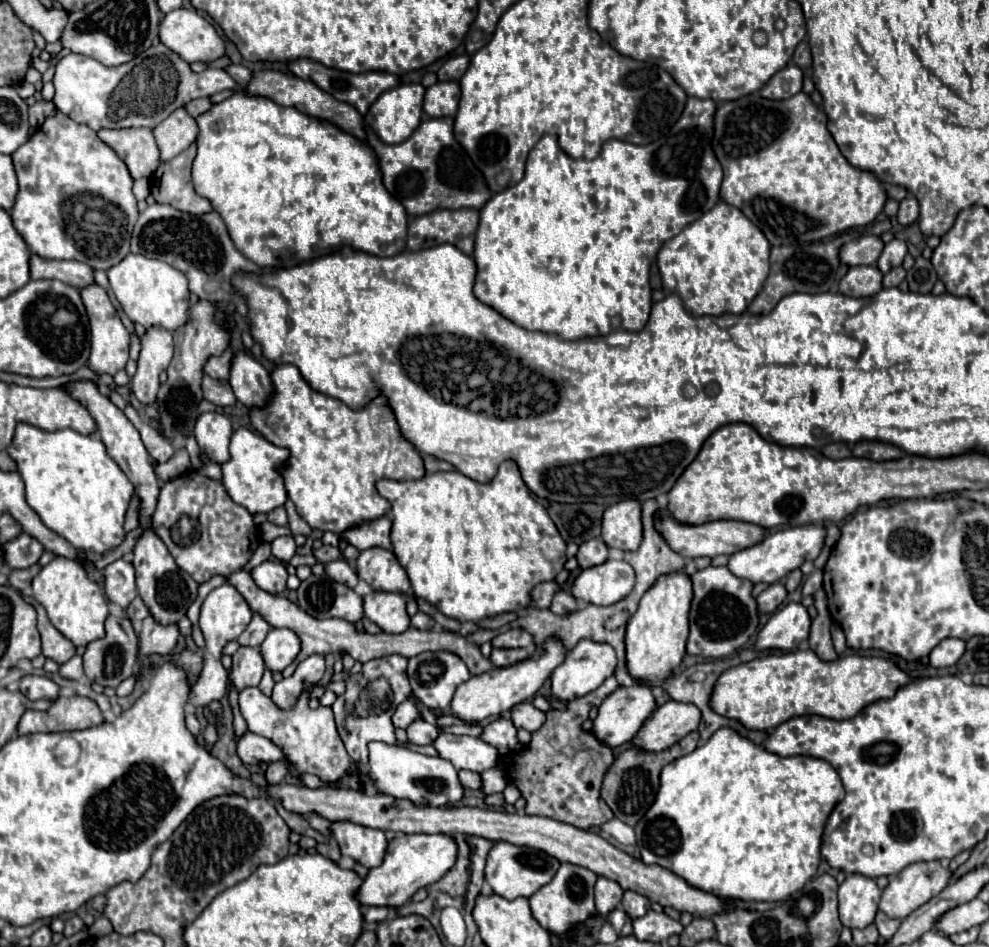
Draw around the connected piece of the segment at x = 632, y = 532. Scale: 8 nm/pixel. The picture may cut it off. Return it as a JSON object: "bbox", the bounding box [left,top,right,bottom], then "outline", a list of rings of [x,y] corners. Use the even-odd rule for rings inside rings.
{"bbox":[602,500,642,550],"outline":[[[624,500],[608,506],[602,516],[602,540],[608,548],[638,550],[642,542],[640,502]]]}

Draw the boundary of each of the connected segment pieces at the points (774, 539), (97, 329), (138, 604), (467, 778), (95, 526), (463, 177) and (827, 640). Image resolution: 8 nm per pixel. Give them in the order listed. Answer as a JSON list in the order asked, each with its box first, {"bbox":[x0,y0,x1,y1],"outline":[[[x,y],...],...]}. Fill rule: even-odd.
[{"bbox":[728,524,826,584],"outline":[[[818,524],[776,530],[776,532],[768,534],[762,542],[754,544],[750,548],[744,548],[740,552],[734,552],[730,556],[728,568],[738,578],[746,578],[746,580],[752,580],[752,582],[768,582],[768,584],[774,584],[780,578],[784,578],[788,572],[800,568],[806,560],[814,562],[818,558],[820,550],[824,548],[824,540],[826,540],[826,528],[824,526],[818,526]]]},{"bbox":[82,284,130,376],"outline":[[[98,284],[86,286],[82,288],[82,300],[84,306],[88,310],[88,318],[90,318],[90,358],[88,358],[88,368],[100,376],[100,374],[110,374],[114,376],[118,370],[122,370],[128,362],[128,350],[130,350],[130,334],[124,328],[124,324],[120,322],[120,316],[116,312],[116,308],[112,306],[108,294],[104,288],[100,288]]]},{"bbox":[126,598,148,622],"outline":[[[136,598],[128,608],[126,608],[126,616],[132,620],[132,622],[142,622],[146,616],[148,616],[148,608],[144,606],[144,602],[140,598]]]},{"bbox":[458,770,482,790],"outline":[[[460,770],[458,772],[460,776],[460,782],[464,784],[464,788],[472,788],[472,790],[478,790],[482,786],[482,778],[478,772],[470,772],[470,770]]]},{"bbox":[8,424,134,552],"outline":[[[30,424],[16,426],[16,438],[8,448],[10,456],[18,464],[18,472],[26,484],[26,500],[38,512],[42,522],[58,536],[68,540],[78,550],[108,552],[124,542],[124,514],[134,496],[134,486],[120,470],[120,466],[106,454],[102,440],[82,436],[70,428],[58,432],[46,432]]]},{"bbox":[366,116,492,216],"outline":[[[448,116],[426,118],[416,132],[400,144],[384,144],[374,132],[368,132],[366,138],[380,158],[386,190],[404,204],[410,216],[422,216],[440,208],[480,210],[482,204],[486,204],[486,200],[492,196],[480,170],[470,162],[464,148],[456,142],[454,120]]]},{"bbox":[810,588,838,660],"outline":[[[824,588],[814,592],[814,606],[818,610],[818,616],[812,620],[812,628],[810,628],[810,648],[818,654],[818,658],[822,660],[836,660],[838,654],[834,652],[832,646],[832,638],[830,638],[830,614],[828,614],[828,606],[826,606],[826,592]]]}]

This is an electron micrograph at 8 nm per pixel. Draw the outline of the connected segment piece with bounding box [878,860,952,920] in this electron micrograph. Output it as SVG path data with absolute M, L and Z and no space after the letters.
M938 860L908 864L900 874L890 878L890 884L882 892L880 910L890 918L906 918L910 912L938 896L952 878L952 870L946 870Z

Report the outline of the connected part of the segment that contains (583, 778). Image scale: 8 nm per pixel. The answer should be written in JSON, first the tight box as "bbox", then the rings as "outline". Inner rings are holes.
{"bbox":[506,676,618,830],"outline":[[[610,676],[594,692],[568,702],[568,710],[552,710],[546,724],[540,730],[532,732],[530,746],[526,746],[520,754],[508,758],[506,774],[526,798],[526,814],[554,818],[582,830],[602,826],[604,822],[614,818],[610,806],[600,796],[602,778],[610,768],[614,754],[592,734],[584,732],[582,722],[588,718],[590,710],[594,706],[600,706],[602,700],[616,688],[618,680],[616,676]],[[562,728],[566,728],[566,732],[562,732]]]}

